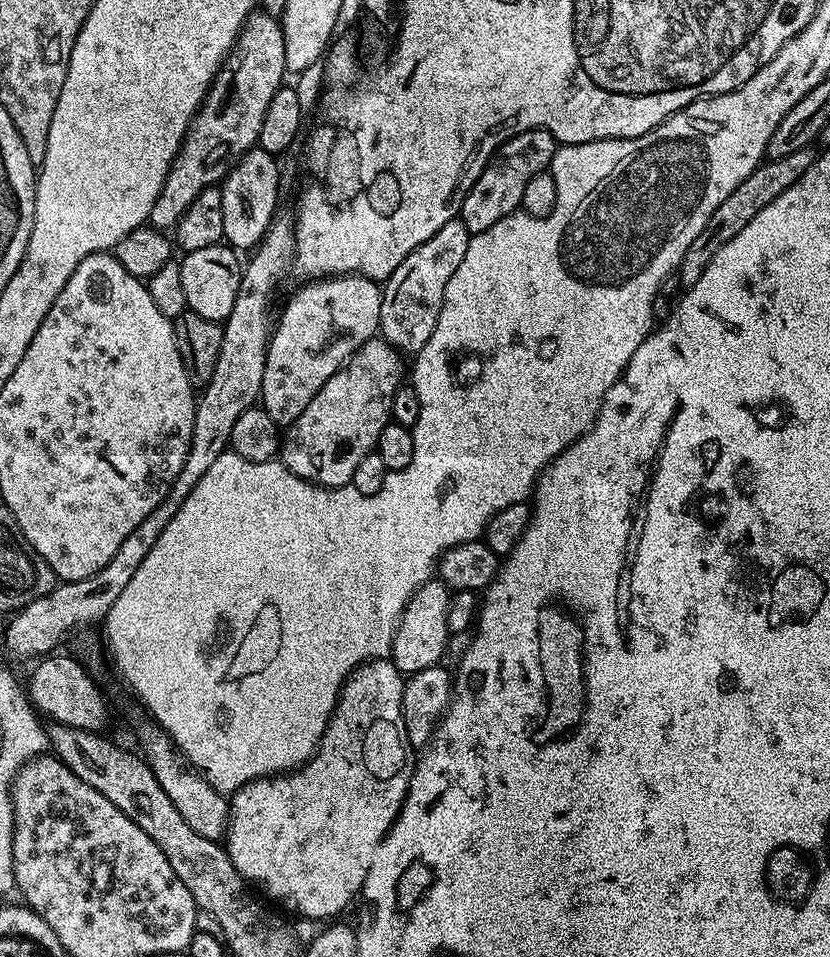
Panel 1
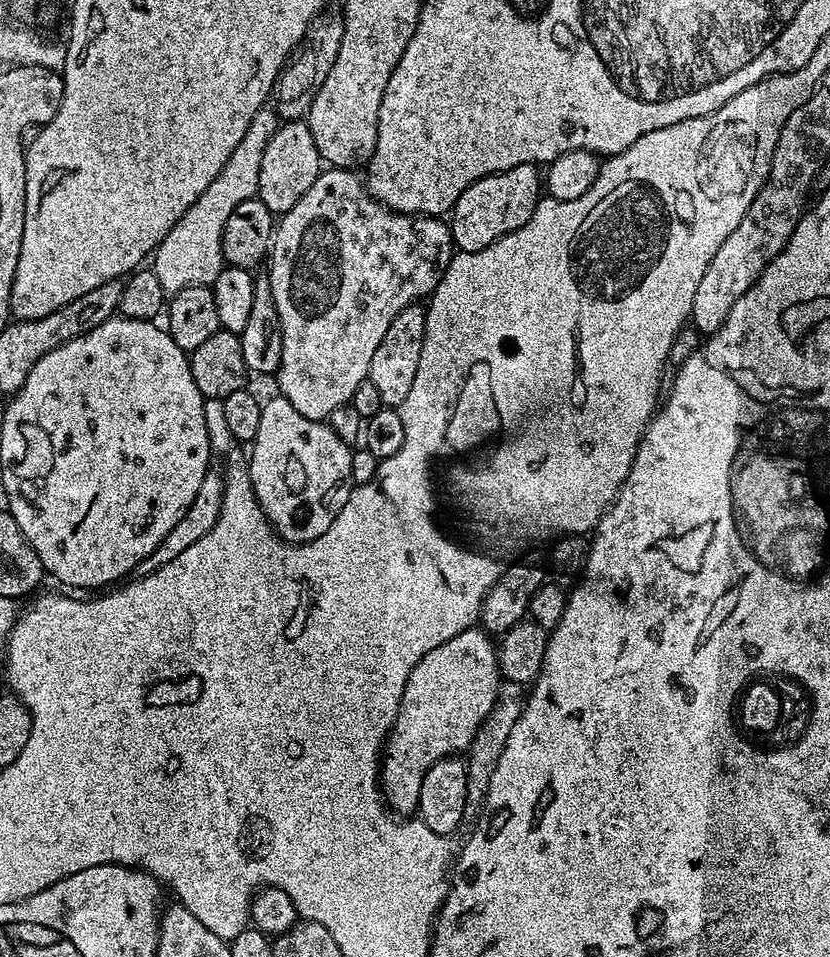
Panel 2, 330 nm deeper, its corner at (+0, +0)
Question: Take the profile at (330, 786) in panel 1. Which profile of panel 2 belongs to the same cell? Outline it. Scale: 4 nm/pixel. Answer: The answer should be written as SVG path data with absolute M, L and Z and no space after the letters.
M473 626L454 634L450 642L442 642L442 646L434 646L430 654L410 670L410 678L404 687L402 702L398 706L396 723L388 733L387 741L382 749L380 761L380 787L389 808L397 814L412 814L417 811L416 803L420 793L420 779L431 764L451 754L460 754L463 748L472 744L472 739L480 732L484 719L492 712L496 704L496 695L500 692L502 677L496 661L496 644L489 633Z

